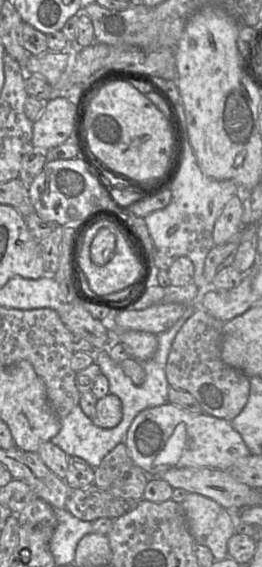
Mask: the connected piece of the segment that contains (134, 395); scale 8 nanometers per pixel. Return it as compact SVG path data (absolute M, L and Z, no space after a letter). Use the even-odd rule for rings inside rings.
M187 306L183 316L168 330L157 335L158 348L154 356L148 361L141 362L142 367L145 370L146 378L142 385L135 385L132 380L125 375L124 371L118 363L113 361L108 355L108 349L96 351L94 356L94 363L96 363L101 370L101 373L105 375L109 381L109 393L118 396L122 402L122 412L128 414L126 421L126 429L129 429L134 418L139 412L144 409L161 406L169 402L168 400L168 387L169 383L166 378L166 364L168 356L178 331L183 324L193 315L195 306Z

